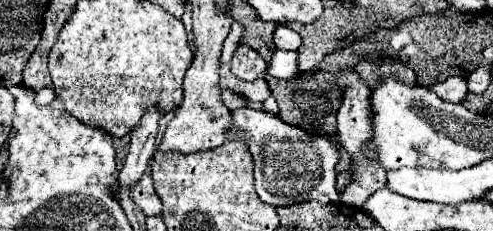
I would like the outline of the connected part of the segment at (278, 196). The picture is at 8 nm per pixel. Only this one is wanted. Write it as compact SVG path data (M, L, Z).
M243 107L232 112L232 130L228 134L234 140L244 140L254 158L254 184L258 196L272 206L300 204L318 200L324 204L338 204L340 196L336 190L336 164L338 156L338 134L312 134L280 120L280 116L264 110Z

